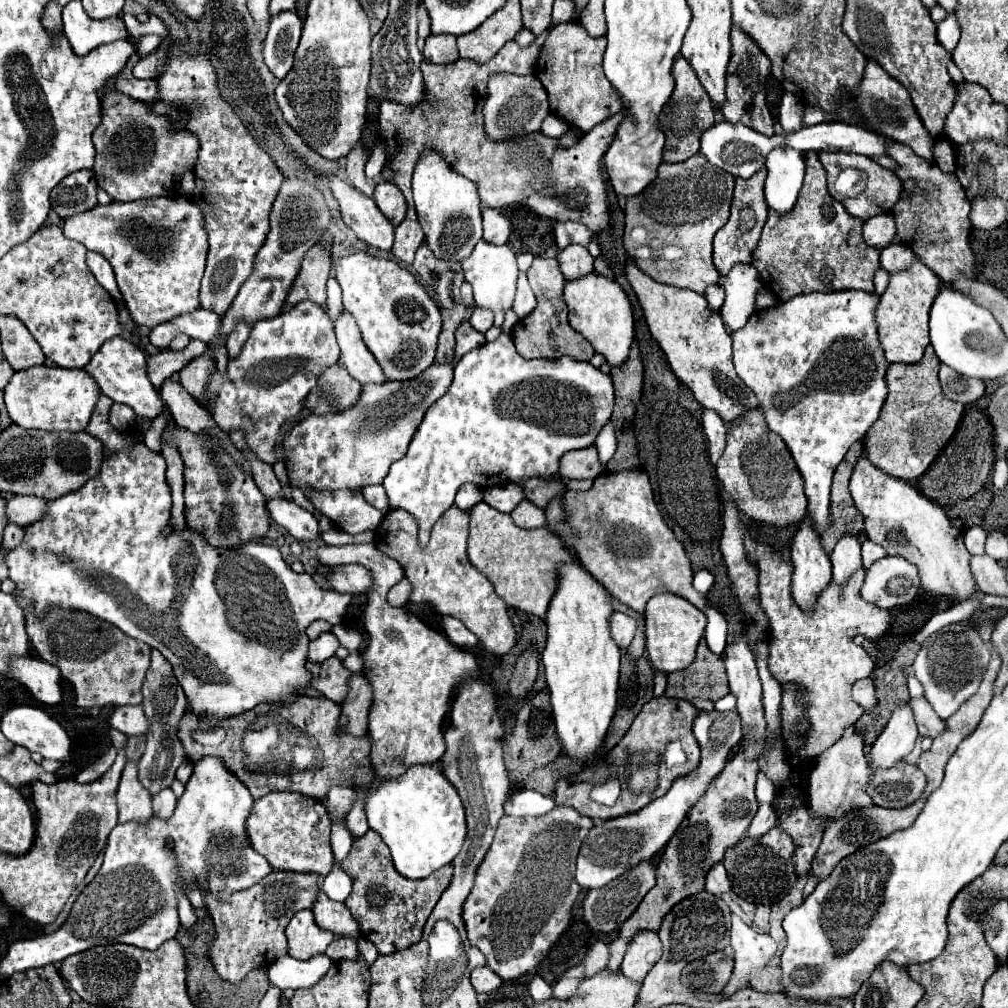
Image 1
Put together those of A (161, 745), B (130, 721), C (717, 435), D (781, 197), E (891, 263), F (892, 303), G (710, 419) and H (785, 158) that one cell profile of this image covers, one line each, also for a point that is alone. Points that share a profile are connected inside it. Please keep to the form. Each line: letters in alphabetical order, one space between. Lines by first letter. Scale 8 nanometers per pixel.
A
B
C G
D H
E
F

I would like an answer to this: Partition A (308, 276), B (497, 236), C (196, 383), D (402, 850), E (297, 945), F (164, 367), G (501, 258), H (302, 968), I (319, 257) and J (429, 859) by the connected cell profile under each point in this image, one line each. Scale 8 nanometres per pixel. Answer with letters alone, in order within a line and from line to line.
A I
B
C
D J
E
F
G
H

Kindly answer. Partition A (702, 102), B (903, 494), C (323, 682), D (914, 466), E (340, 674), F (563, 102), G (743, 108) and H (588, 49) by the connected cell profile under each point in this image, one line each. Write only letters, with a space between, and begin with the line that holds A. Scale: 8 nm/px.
A
B
C E
D
F H
G

